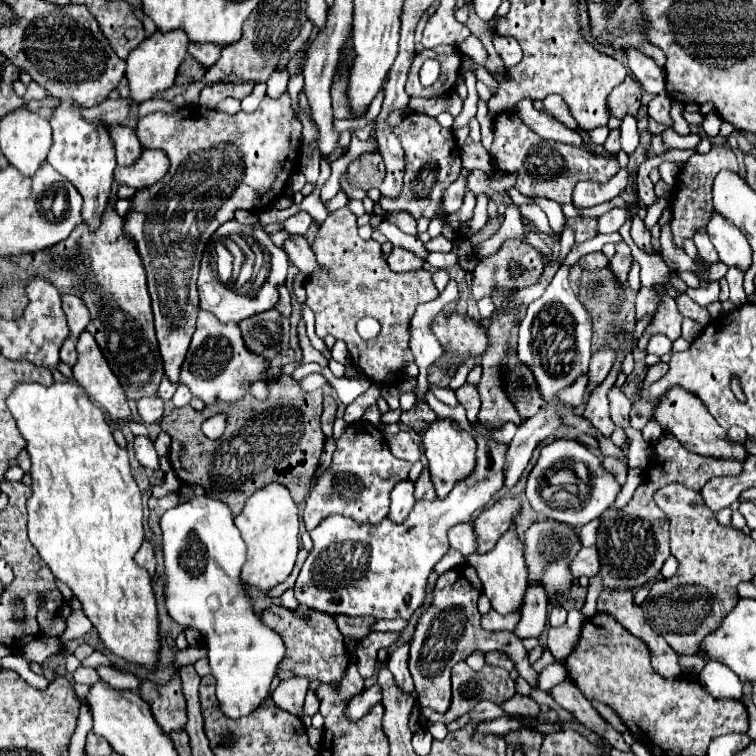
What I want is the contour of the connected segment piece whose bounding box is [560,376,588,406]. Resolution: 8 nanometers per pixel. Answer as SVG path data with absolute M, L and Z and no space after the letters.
M582 376L582 380L578 380L576 384L572 384L572 386L566 388L564 392L560 392L560 398L562 398L566 404L580 406L580 404L582 404L582 394L584 394L584 388L586 388L586 382L588 382L588 376Z

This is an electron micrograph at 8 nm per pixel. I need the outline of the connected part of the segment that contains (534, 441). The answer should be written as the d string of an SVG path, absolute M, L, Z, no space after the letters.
M548 406L542 412L538 412L536 416L522 422L516 436L510 442L508 460L506 460L506 468L504 468L504 474L506 474L504 484L508 488L512 488L520 480L524 468L530 462L534 448L542 440L550 438L558 430L558 426L560 426L560 418L556 416L556 408L548 408Z

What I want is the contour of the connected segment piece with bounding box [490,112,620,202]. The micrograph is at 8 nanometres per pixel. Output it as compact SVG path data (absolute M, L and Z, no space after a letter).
M502 112L496 116L494 122L494 144L490 150L490 156L494 158L496 166L500 170L508 172L518 172L518 182L516 188L524 196L546 196L556 202L570 202L574 186L582 180L592 180L592 182L608 182L618 170L620 164L616 160L616 154L620 152L620 130L612 130L602 148L610 156L596 154L586 142L580 146L564 144L564 142L554 142L554 140L544 140L538 134L534 134L514 112Z

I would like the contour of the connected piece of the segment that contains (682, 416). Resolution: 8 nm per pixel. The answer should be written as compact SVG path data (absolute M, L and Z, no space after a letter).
M668 388L664 396L660 398L652 418L662 426L664 432L674 434L680 440L680 444L684 444L684 448L688 448L690 452L704 454L704 456L716 456L716 458L732 458L732 460L746 460L748 456L742 444L728 442L726 430L720 428L714 416L704 408L704 404L696 396L686 392L684 388Z

